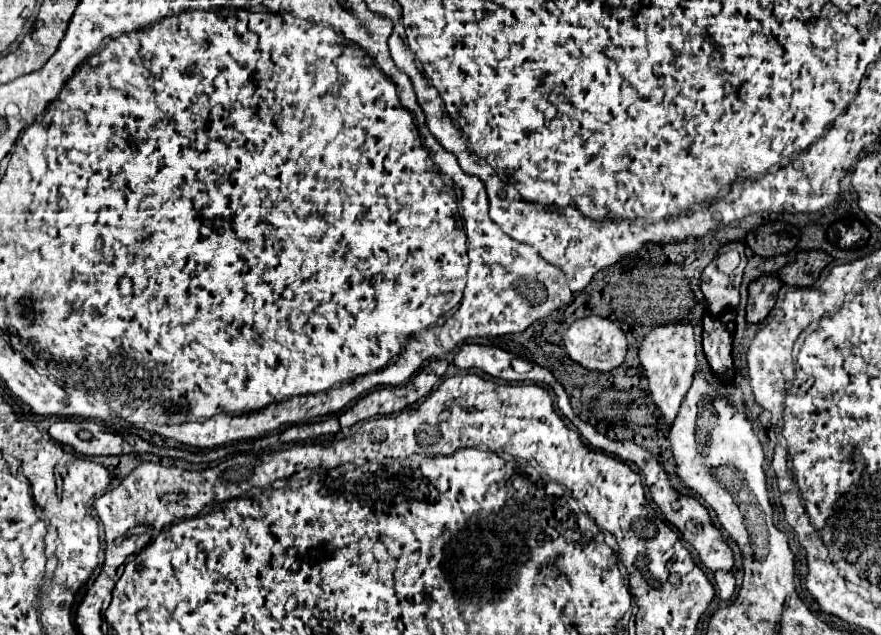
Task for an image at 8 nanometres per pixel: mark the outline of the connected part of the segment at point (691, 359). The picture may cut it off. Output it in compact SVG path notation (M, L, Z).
M667 324L653 328L639 346L639 360L649 378L649 390L655 406L665 416L665 422L671 424L693 384L693 374L697 370L695 358L695 338L691 324Z

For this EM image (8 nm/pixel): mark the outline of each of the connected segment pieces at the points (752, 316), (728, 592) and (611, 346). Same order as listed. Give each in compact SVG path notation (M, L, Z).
M761 276L749 286L749 302L747 302L747 322L761 324L769 316L771 308L777 302L781 282L773 276Z
M715 572L715 586L717 586L717 592L721 596L723 602L731 600L733 596L733 590L735 590L735 578L731 572Z
M589 316L589 318L573 322L571 328L563 336L563 344L567 348L567 354L575 362L579 362L583 368L597 370L597 372L609 372L609 370L619 368L627 356L627 340L625 340L623 330L611 320L601 318L601 316Z

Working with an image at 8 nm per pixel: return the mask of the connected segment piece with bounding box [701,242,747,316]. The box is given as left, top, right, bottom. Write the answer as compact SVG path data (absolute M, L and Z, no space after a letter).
M731 242L731 246L737 248L739 254L741 254L741 264L731 274L719 272L715 262L711 262L701 274L701 290L703 290L703 294L709 302L709 310L711 310L713 316L721 314L729 306L739 304L739 286L741 286L741 280L743 280L743 270L745 270L747 258L743 256L741 244Z

